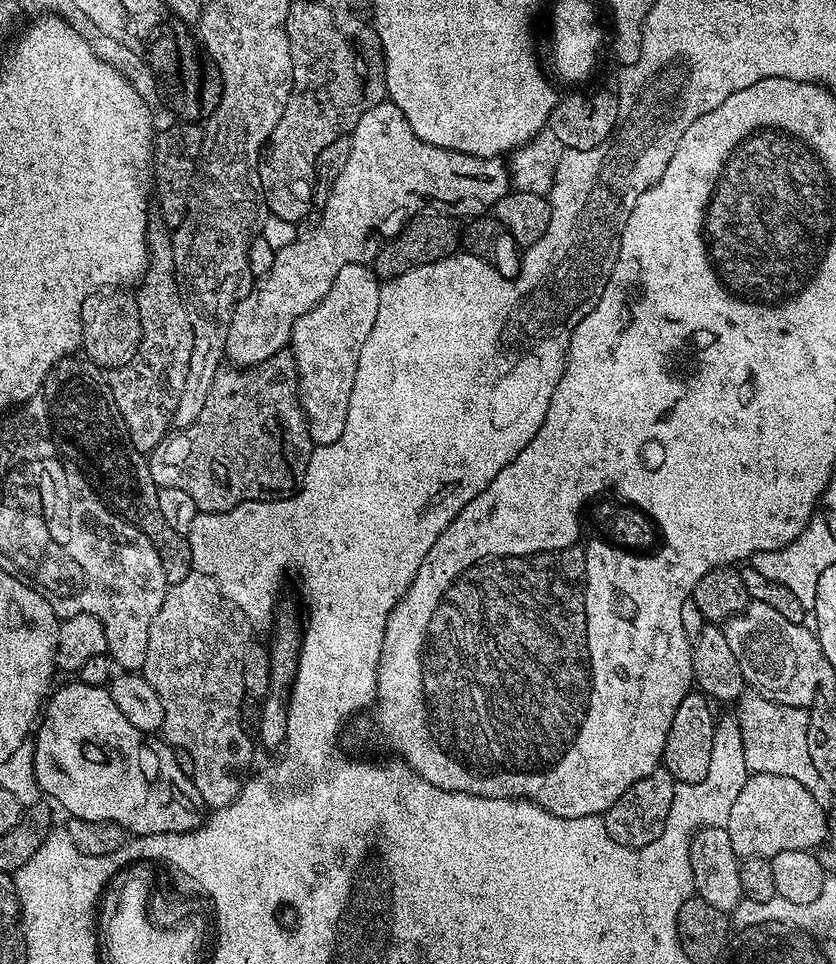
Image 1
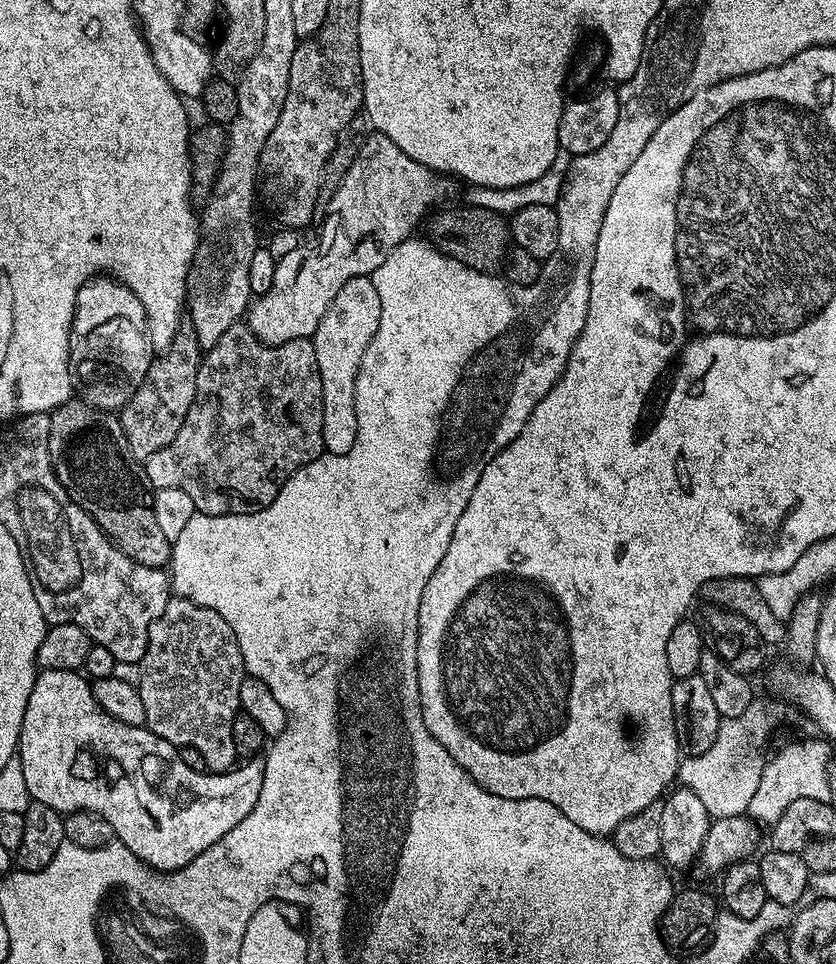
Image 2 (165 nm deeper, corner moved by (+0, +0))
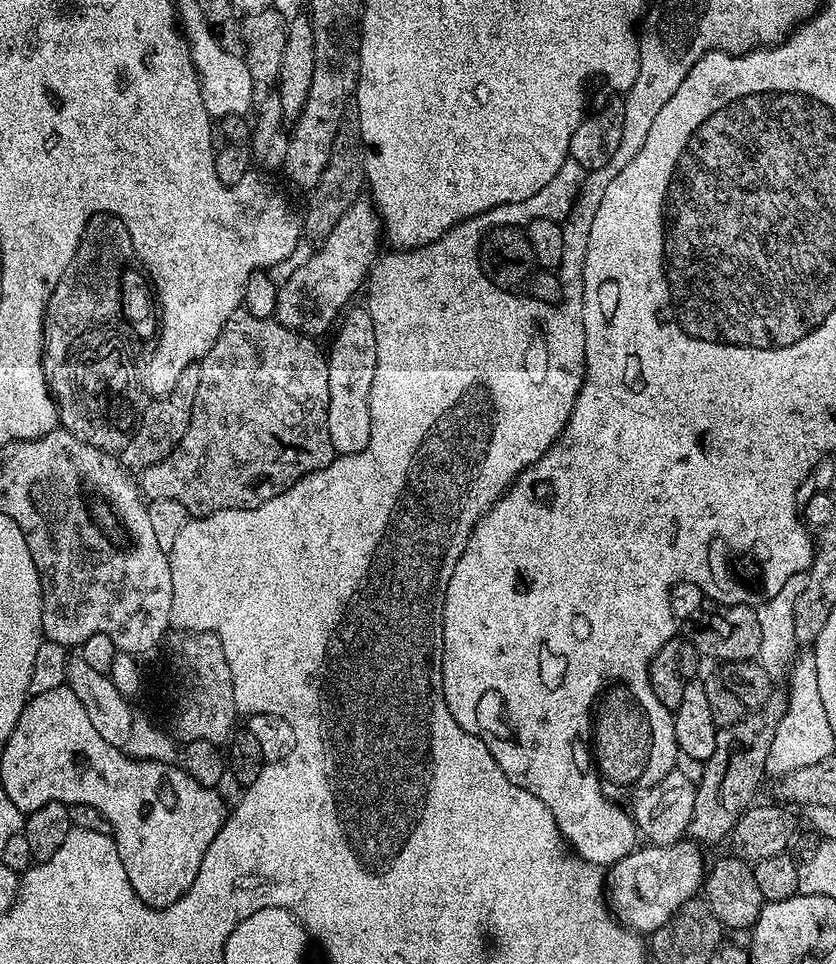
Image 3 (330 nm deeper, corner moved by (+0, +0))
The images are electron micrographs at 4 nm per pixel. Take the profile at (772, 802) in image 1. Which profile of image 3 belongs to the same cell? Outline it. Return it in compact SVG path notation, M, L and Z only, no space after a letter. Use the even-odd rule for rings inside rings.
M685 838L677 844L637 847L606 872L606 899L613 916L638 934L651 934L701 891L706 875L705 849Z

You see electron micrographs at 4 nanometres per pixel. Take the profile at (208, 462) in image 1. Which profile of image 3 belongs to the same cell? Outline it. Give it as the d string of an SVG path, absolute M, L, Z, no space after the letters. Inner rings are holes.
M246 311L230 314L226 326L218 334L214 346L198 361L200 365L200 377L198 378L198 394L194 398L194 410L190 418L190 426L186 426L186 434L182 434L182 442L169 456L162 458L154 466L139 473L138 483L141 493L148 500L158 498L174 498L174 502L182 502L182 506L188 511L189 517L209 516L218 510L230 510L231 508L257 508L259 504L270 502L278 494L282 494L294 482L298 482L306 474L322 470L330 466L338 453L330 442L330 426L328 425L328 407L330 406L330 374L328 373L328 357L322 351L315 339L311 336L303 336L301 332L290 330L282 326L279 320L273 318L254 318L254 314Z

